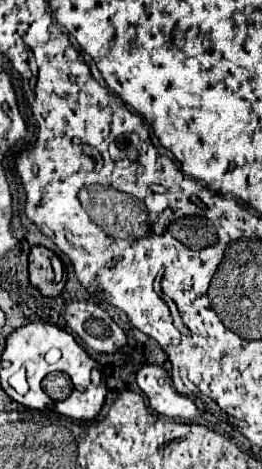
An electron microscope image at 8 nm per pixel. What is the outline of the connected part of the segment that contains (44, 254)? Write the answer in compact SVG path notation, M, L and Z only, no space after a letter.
M31 247L29 253L29 281L35 285L45 297L57 297L63 291L65 283L57 283L53 269L51 269L51 259L53 251L47 247Z

